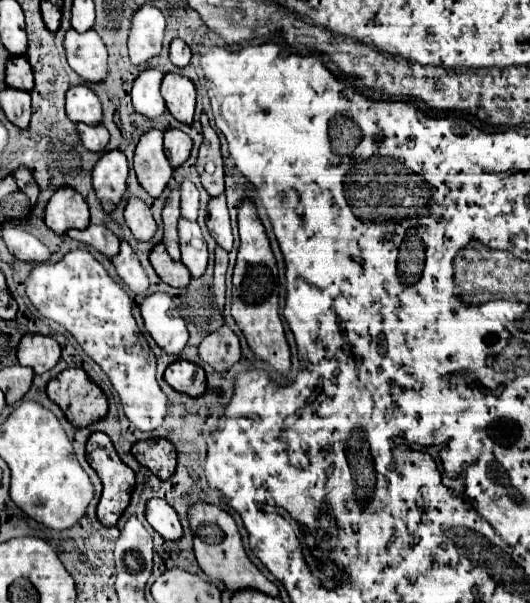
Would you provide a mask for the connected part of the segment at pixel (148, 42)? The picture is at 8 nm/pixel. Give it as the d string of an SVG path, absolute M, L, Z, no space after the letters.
M145 4L133 14L129 32L129 56L133 64L145 64L149 58L161 52L165 32L165 16L159 8Z

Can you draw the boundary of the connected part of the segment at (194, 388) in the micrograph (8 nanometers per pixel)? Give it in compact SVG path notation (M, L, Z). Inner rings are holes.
M175 360L165 370L165 380L183 394L189 396L201 396L205 392L205 372L201 366L187 362L187 360Z

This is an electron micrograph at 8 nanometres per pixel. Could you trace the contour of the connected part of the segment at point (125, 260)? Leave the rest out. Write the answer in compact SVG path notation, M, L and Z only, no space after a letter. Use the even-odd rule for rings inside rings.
M123 240L121 242L121 252L111 258L113 266L119 274L119 278L135 292L135 294L145 294L149 288L149 280L147 274L143 270L143 266L139 264L139 258L135 256L135 252L131 250L131 246Z

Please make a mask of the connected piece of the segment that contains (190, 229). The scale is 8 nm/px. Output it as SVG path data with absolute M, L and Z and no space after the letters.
M181 218L179 242L181 242L181 262L189 268L193 278L203 276L207 268L207 244L203 240L199 224L187 218Z

